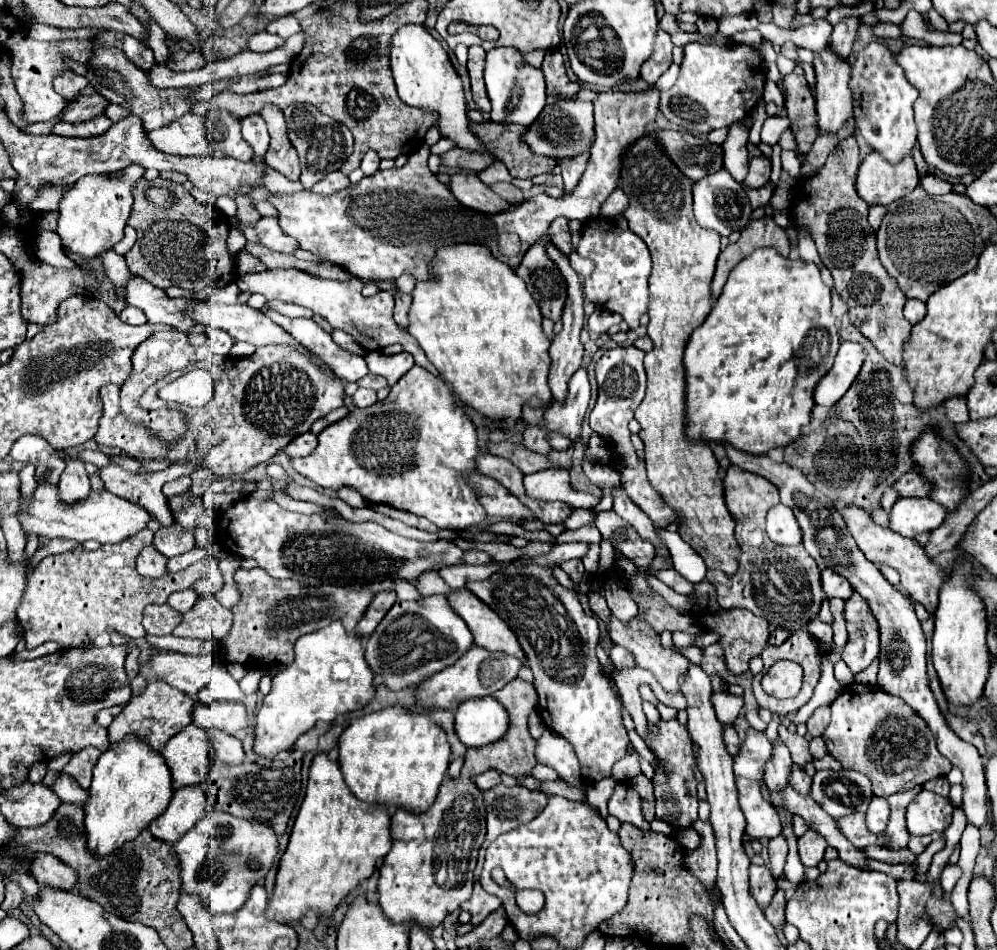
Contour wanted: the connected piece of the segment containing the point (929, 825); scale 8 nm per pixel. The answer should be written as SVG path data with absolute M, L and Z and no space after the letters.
M921 790L907 806L907 832L911 836L941 834L951 824L951 804L947 798Z

